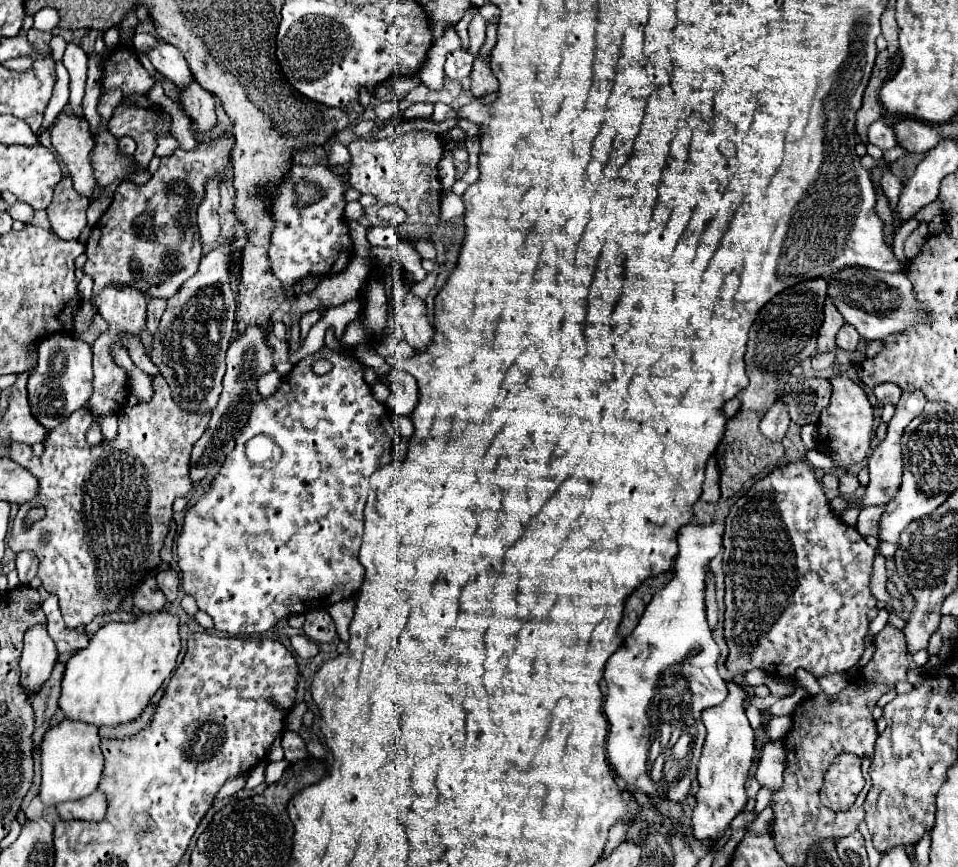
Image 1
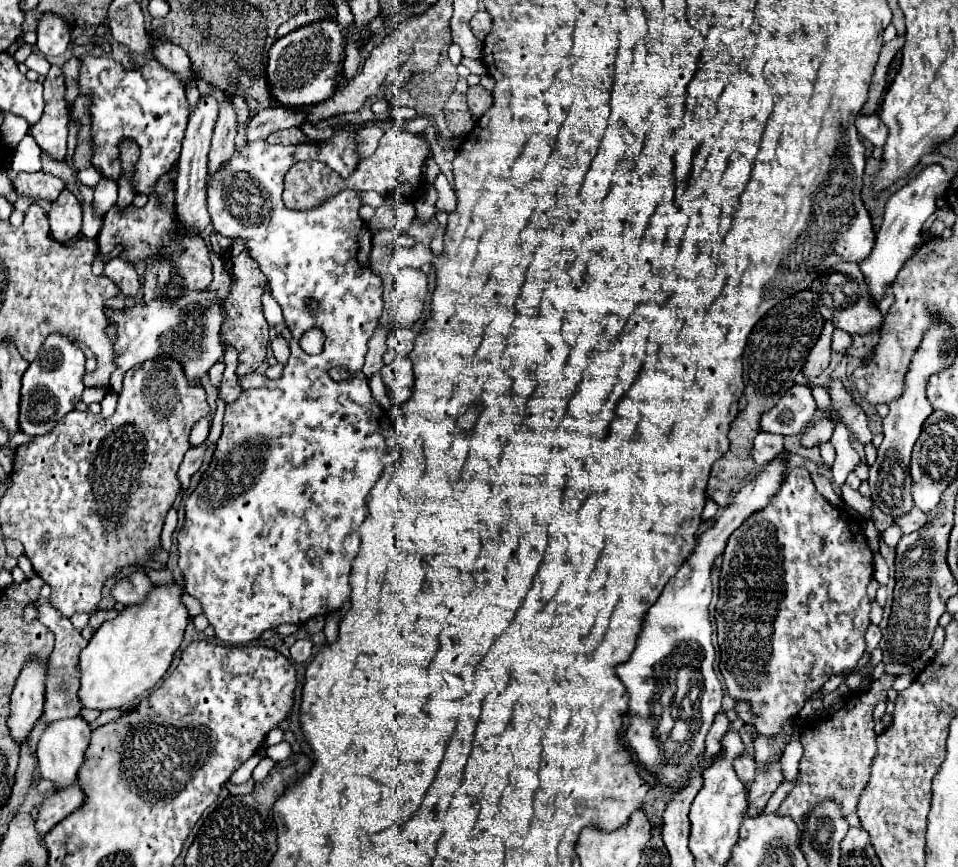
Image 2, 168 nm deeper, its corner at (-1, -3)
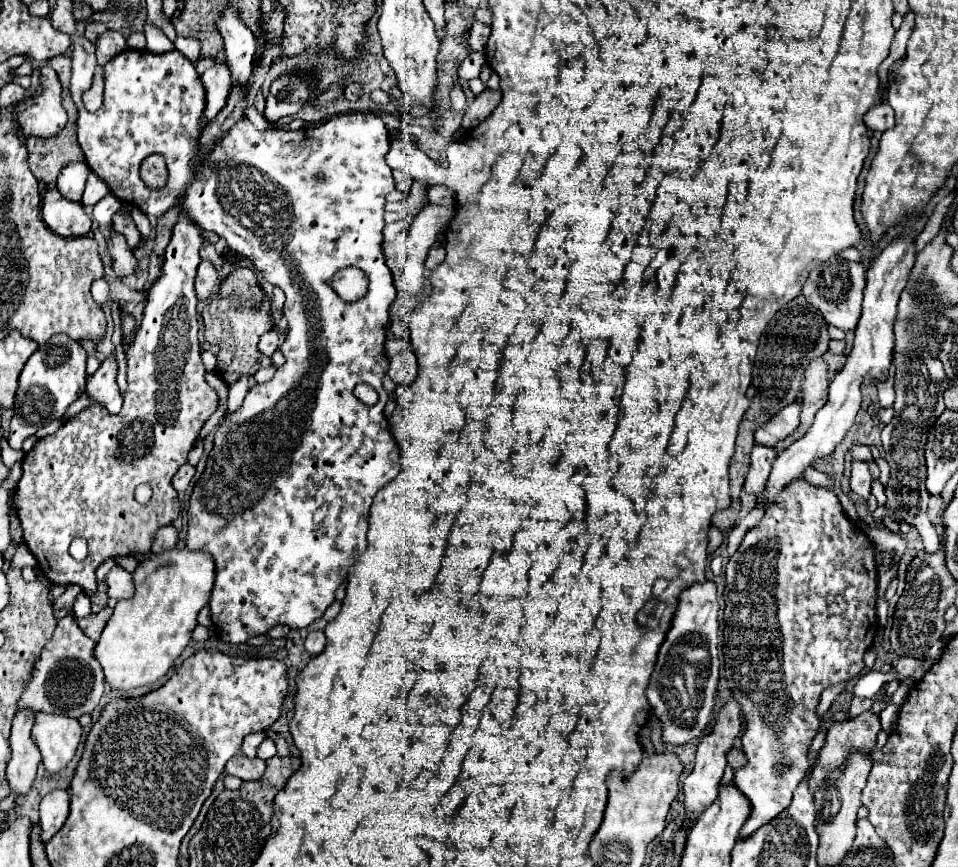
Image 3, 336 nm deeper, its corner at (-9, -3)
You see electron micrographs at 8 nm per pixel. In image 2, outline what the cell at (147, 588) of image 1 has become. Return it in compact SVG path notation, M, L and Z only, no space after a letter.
M136 570L132 576L116 580L116 584L112 588L112 596L116 602L130 606L130 604L138 604L138 602L146 600L150 588L152 588L152 582L144 574L144 570Z

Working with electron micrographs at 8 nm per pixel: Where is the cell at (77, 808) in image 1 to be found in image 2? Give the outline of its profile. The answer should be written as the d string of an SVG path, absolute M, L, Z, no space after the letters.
M68 786L60 792L46 796L38 808L36 830L40 834L48 834L60 820L64 820L70 812L74 812L84 802L84 794L78 786Z

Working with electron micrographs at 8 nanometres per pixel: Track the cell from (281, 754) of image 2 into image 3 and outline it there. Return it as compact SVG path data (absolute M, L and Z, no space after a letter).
M266 738L266 740L258 746L258 758L268 760L268 758L272 758L274 754L276 754L276 744L274 744L274 740Z

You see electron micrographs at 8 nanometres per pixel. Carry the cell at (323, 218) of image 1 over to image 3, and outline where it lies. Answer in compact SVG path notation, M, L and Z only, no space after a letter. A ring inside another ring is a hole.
M76 38L74 44L72 44L70 92L72 92L72 100L78 108L78 142L82 146L82 152L86 156L90 170L94 170L108 184L108 188L112 190L112 194L118 200L122 200L122 202L130 200L134 206L144 210L144 214L148 214L148 216L162 216L184 194L182 208L188 212L188 216L200 228L216 232L220 238L224 238L232 250L250 258L254 268L270 284L280 286L286 294L284 316L288 320L288 332L286 332L284 344L280 346L280 350L286 358L286 364L276 370L276 374L270 382L254 384L250 388L250 392L246 394L244 404L236 412L226 414L224 422L218 426L214 448L212 448L208 462L206 462L206 470L200 476L200 480L196 482L194 492L190 496L186 548L208 552L212 556L214 564L216 564L216 582L214 582L208 606L212 610L212 622L218 630L218 636L224 642L232 642L232 644L248 642L252 636L260 636L260 634L270 632L276 624L288 624L290 628L306 628L314 620L324 616L326 608L334 602L336 588L348 582L348 568L358 562L360 554L368 546L366 532L368 532L368 510L370 510L372 498L384 484L388 484L392 478L396 478L398 472L402 470L400 448L398 448L398 442L394 440L390 424L384 416L384 406L388 402L388 394L382 386L382 376L388 370L388 360L386 360L386 354L384 354L384 340L386 340L386 330L388 330L388 324L390 324L390 304L396 298L396 284L394 284L394 278L392 278L388 266L384 264L384 256L382 256L382 250L380 250L382 248L382 228L384 228L384 218L382 218L384 202L386 202L384 198L386 198L388 192L392 192L396 188L392 170L386 164L386 152L390 150L390 134L388 134L380 116L366 114L366 112L340 114L340 116L328 120L326 124L310 126L310 128L302 128L302 130L288 130L288 132L284 132L284 130L264 130L264 132L260 132L260 130L254 128L254 124L250 120L240 120L226 134L222 144L216 146L216 150L208 156L208 160L198 170L198 174L194 174L188 160L194 158L196 148L198 148L200 116L204 112L204 88L202 88L202 82L200 82L196 68L188 62L188 58L178 50L170 50L170 52L164 52L164 54L152 54L148 50L124 50L124 52L120 52L108 64L104 64L104 104L96 112L88 112L82 104L82 94L92 86L96 66L98 66L96 46L92 42L88 42L86 38ZM150 154L162 154L164 160L166 160L166 166L168 166L168 182L160 190L148 190L144 186L144 182L140 180L140 164ZM318 174L324 176L322 182L316 180ZM348 266L360 268L368 276L366 296L360 298L360 300L354 300L354 302L344 302L330 286L334 274L342 268L348 268ZM362 382L370 384L378 392L378 402L374 406L368 406L354 396L354 386L362 384Z

